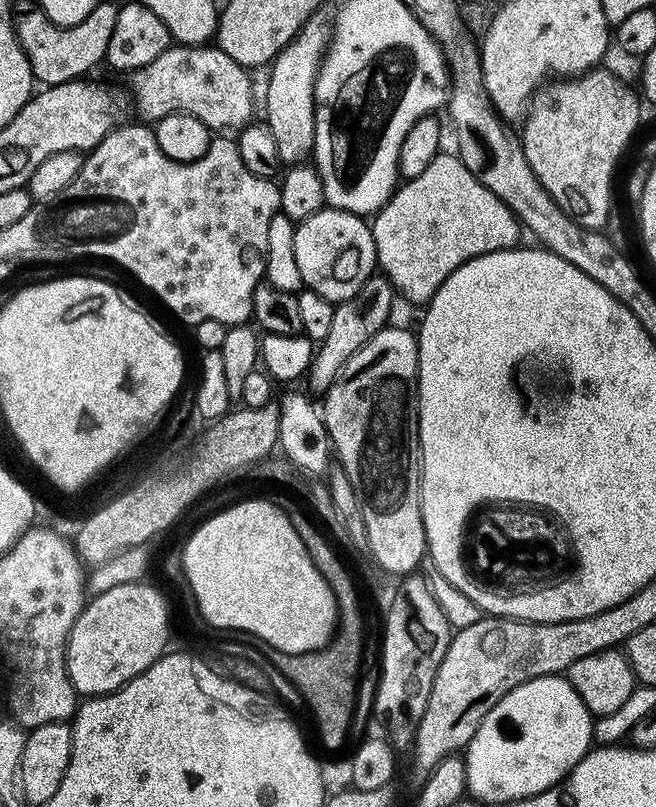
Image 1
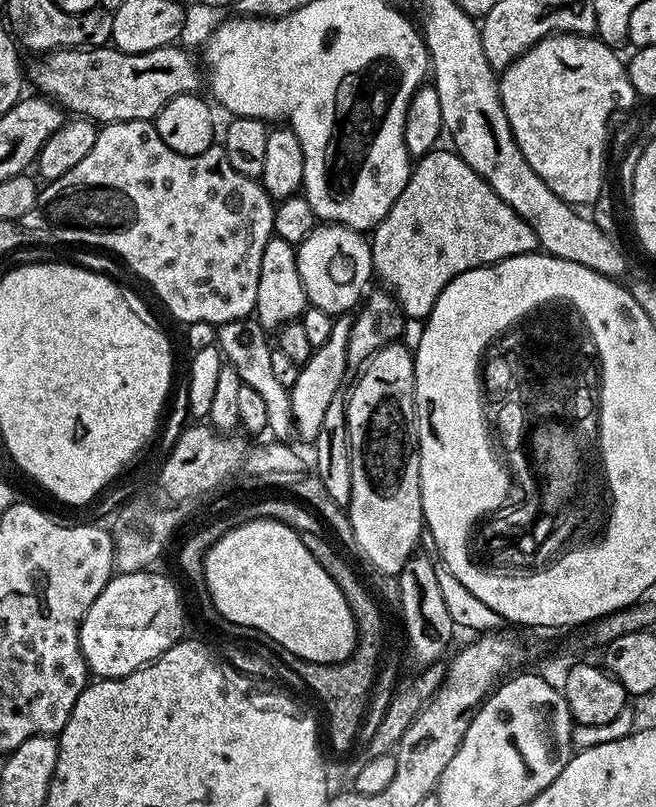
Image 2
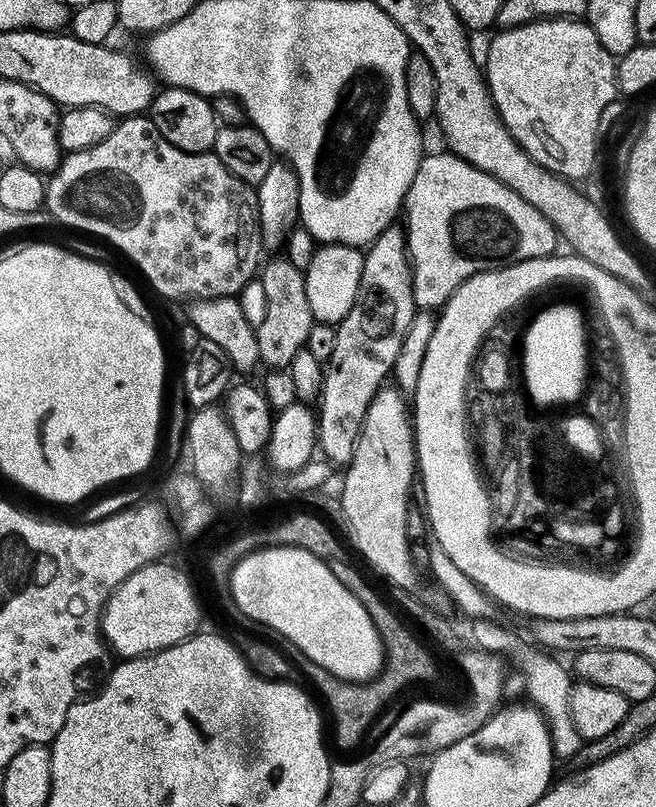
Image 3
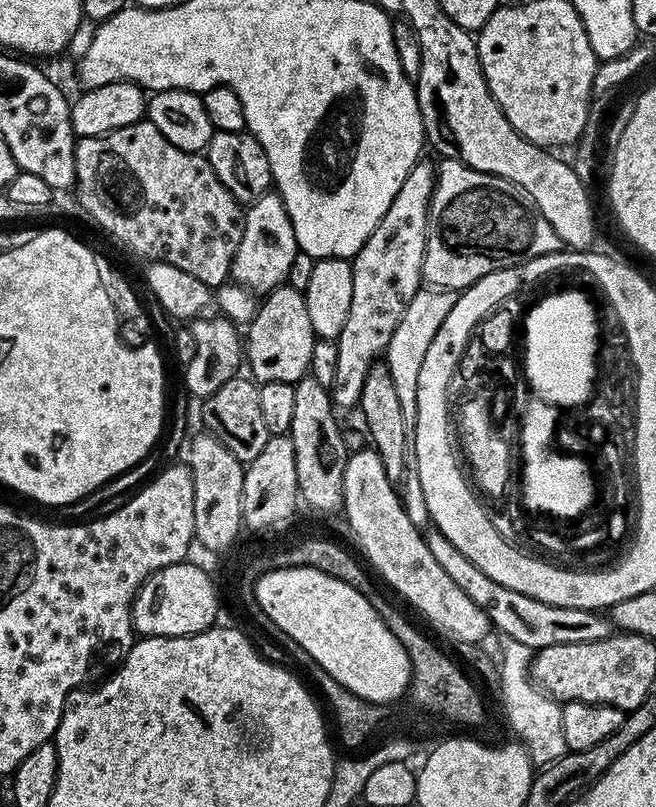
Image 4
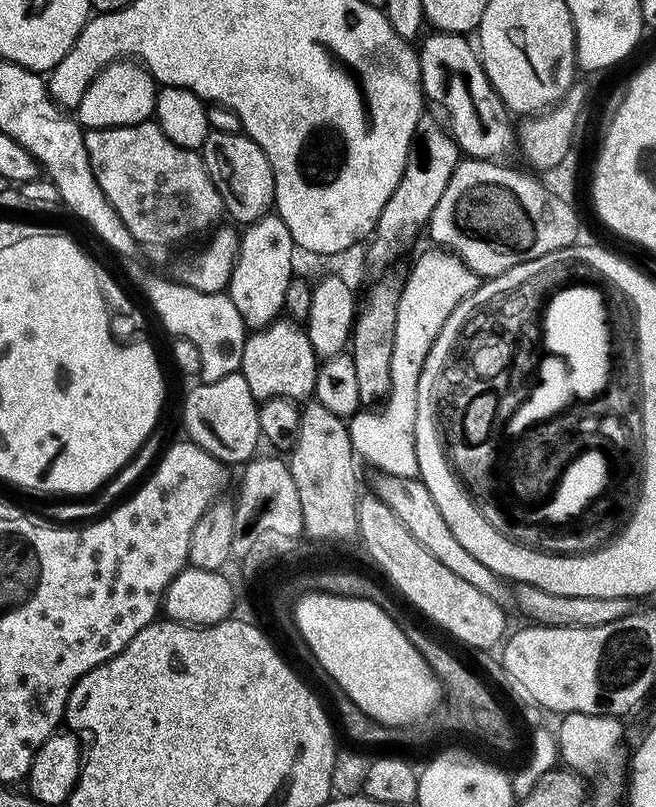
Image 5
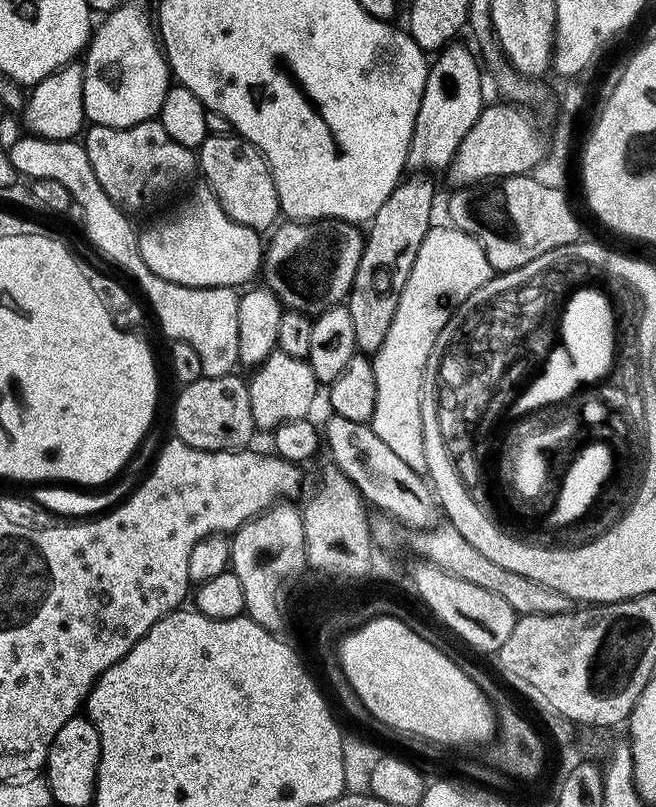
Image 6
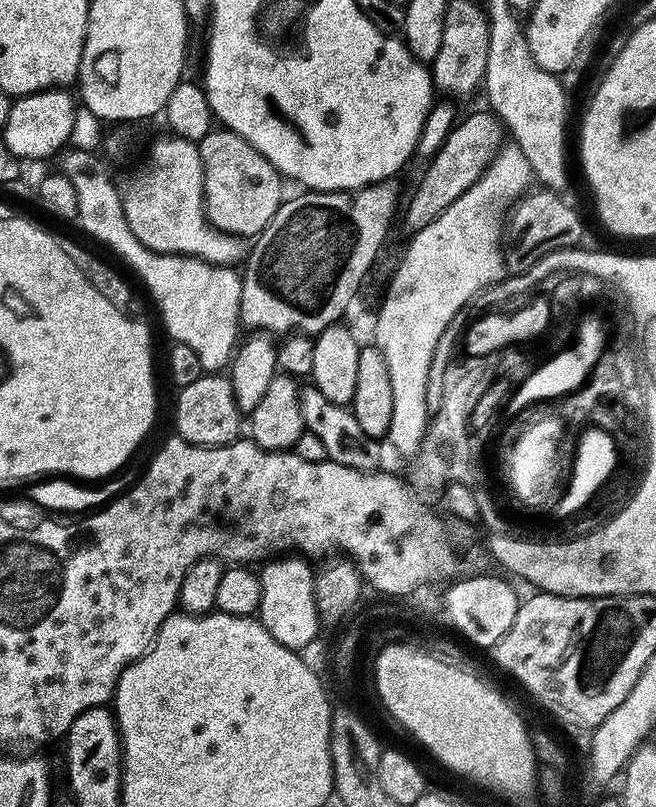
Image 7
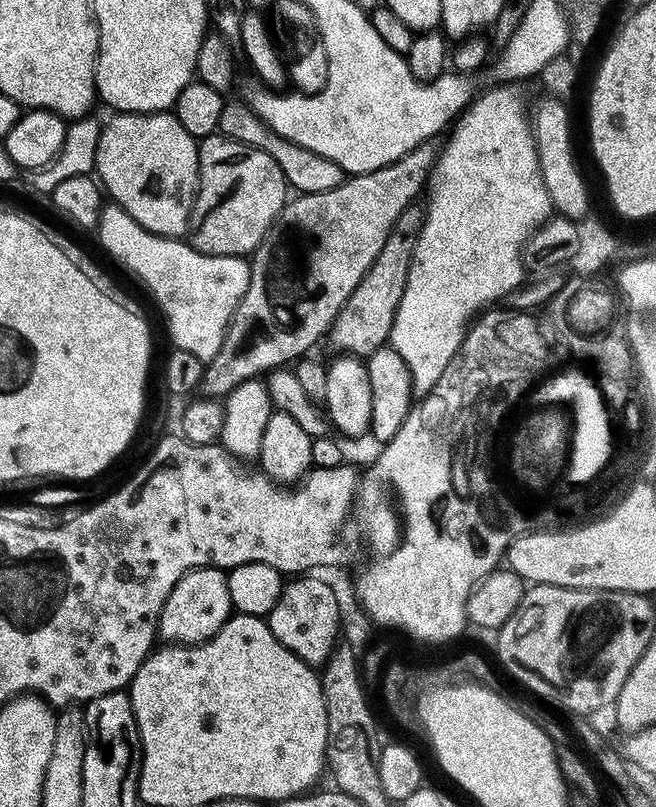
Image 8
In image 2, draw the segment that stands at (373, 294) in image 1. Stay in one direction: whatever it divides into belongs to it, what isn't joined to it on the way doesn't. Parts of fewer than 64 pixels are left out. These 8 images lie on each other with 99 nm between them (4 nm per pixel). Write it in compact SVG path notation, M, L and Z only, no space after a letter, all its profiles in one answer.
M340 314L332 321L330 338L322 342L312 353L312 357L305 364L300 365L300 373L296 379L296 385L290 389L292 393L292 416L300 416L300 420L293 422L295 435L300 436L308 444L313 443L322 424L322 414L326 414L326 406L337 395L336 387L344 378L344 370L349 369L348 343L350 342L350 330L353 317L348 314Z

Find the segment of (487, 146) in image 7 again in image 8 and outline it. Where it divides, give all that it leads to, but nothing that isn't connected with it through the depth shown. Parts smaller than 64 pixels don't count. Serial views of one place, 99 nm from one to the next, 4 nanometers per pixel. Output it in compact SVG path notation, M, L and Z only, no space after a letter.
M411 204L401 213L387 240L382 246L379 256L371 264L361 282L353 290L328 333L334 351L367 358L383 347L391 337L393 320L400 305L405 283L408 281L409 266L417 238L423 224L423 209Z

